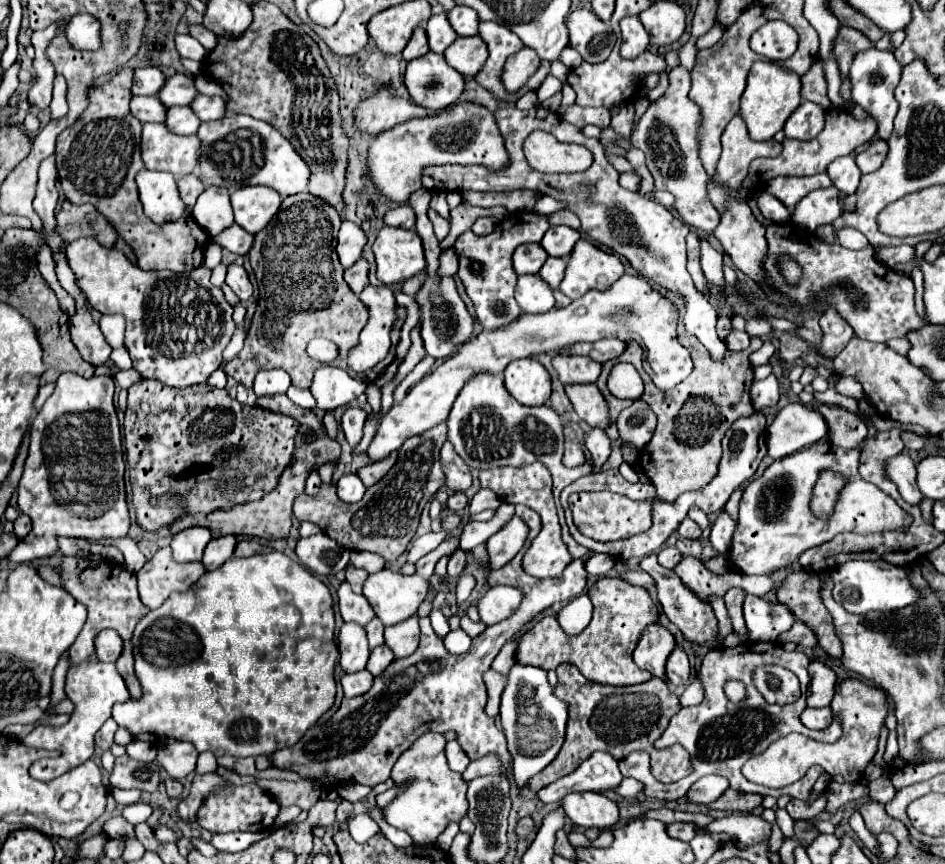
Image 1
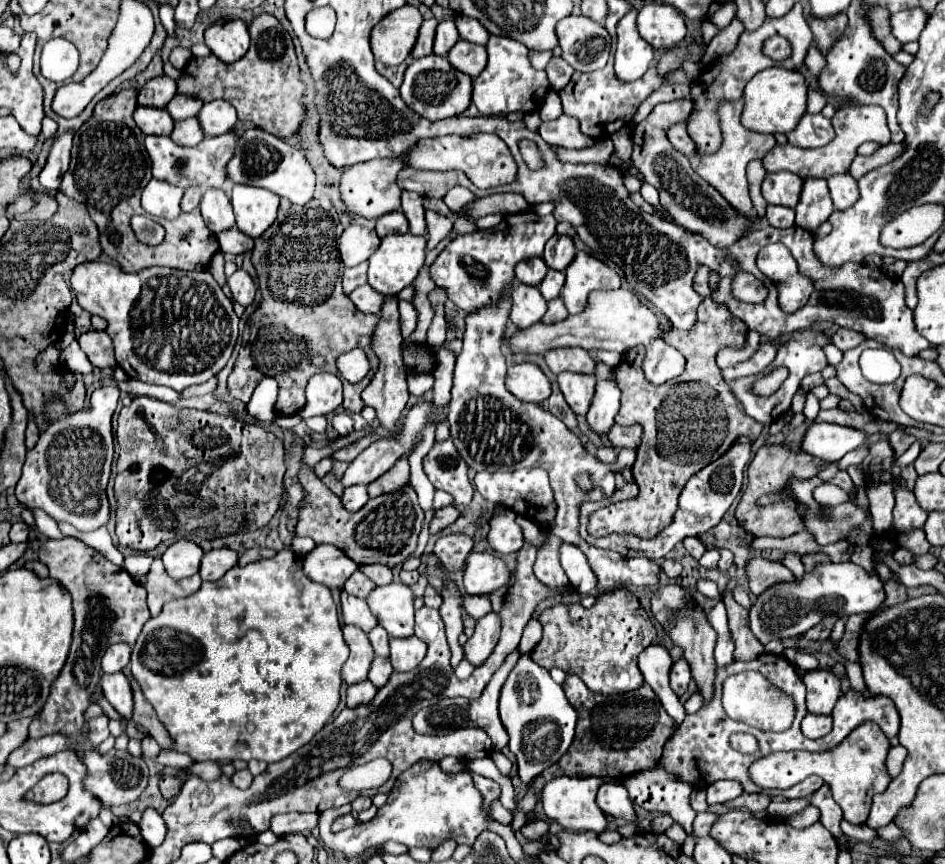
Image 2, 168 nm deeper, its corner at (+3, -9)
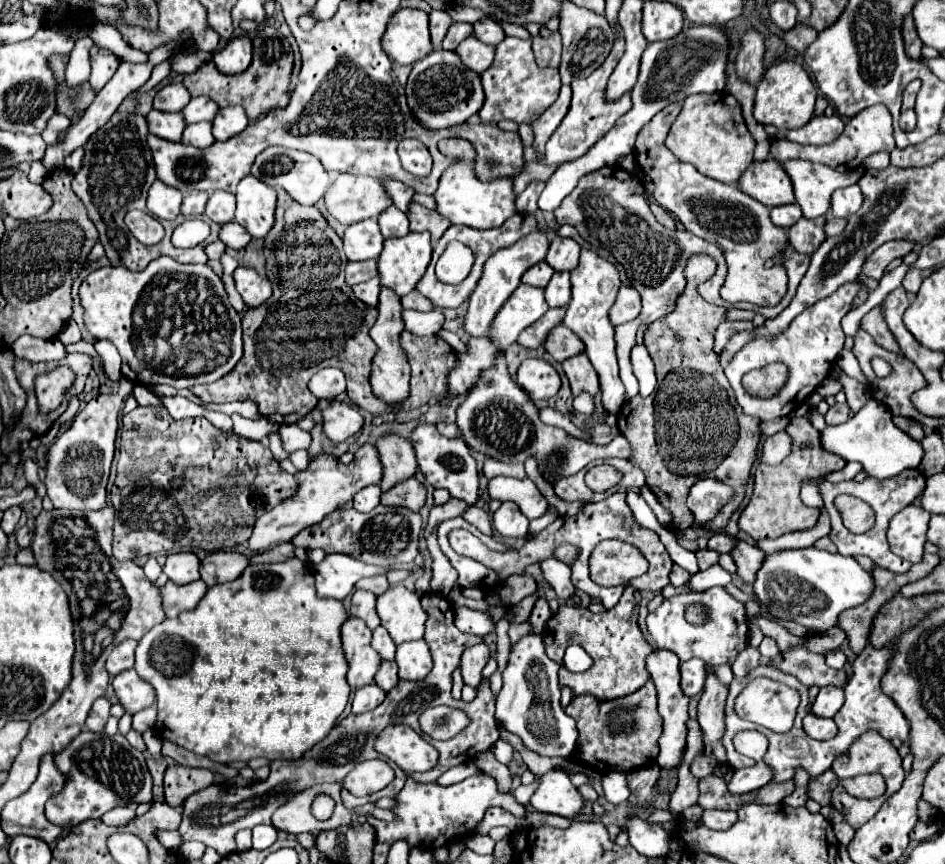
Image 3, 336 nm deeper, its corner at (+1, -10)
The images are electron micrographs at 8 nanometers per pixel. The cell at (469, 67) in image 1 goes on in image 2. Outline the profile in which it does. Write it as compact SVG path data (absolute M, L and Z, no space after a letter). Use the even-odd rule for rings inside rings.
M461 39L449 51L447 59L455 69L465 71L471 77L477 77L487 65L487 51L485 51L483 45L473 45L473 43Z

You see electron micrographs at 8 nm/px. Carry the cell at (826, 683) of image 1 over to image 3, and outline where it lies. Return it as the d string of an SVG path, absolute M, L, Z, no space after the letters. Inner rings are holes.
M825 686L819 690L813 706L811 706L811 712L815 716L823 716L823 718L833 718L839 708L843 706L843 688L837 688L837 686Z

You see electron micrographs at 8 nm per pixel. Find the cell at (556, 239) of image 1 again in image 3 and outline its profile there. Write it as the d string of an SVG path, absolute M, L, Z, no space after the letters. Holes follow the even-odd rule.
M555 236L547 250L547 264L553 270L573 270L579 262L579 244L573 238Z

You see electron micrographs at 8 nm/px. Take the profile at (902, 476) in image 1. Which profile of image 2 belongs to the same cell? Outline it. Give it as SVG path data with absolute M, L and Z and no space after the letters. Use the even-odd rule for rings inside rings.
M895 487L895 509L893 509L893 531L909 533L913 529L921 529L927 519L927 513L919 507L915 495L903 487Z

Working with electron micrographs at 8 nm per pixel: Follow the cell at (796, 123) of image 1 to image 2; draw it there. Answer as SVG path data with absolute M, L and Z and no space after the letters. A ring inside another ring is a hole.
M805 113L799 125L787 133L787 139L795 147L821 147L835 137L833 125L823 115Z

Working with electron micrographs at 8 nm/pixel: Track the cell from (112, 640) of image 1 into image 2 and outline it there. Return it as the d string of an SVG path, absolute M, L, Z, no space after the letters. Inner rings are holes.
M115 643L103 655L101 667L103 667L105 673L123 671L123 667L129 663L129 657L131 657L131 647L127 643Z

